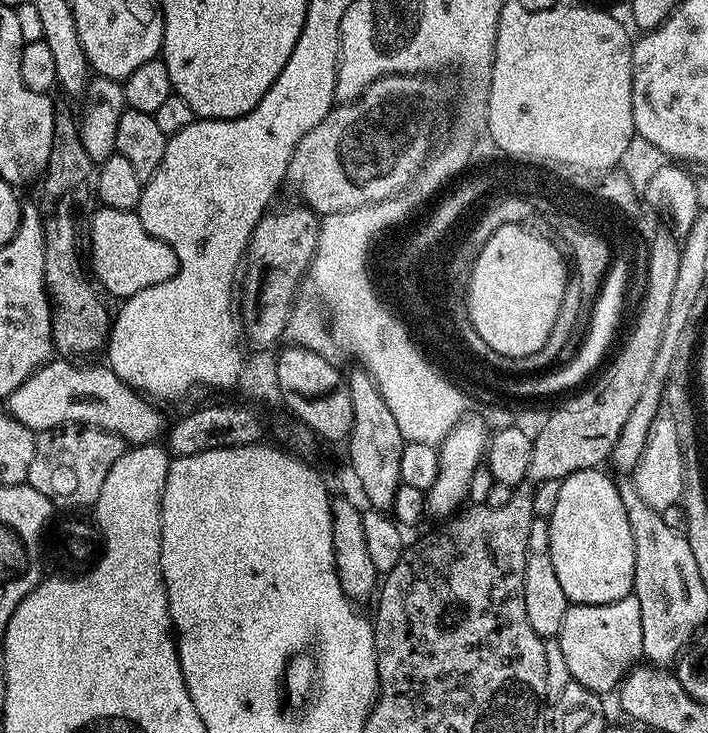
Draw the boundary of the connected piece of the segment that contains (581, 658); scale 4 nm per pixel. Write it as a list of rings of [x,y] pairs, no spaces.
[[[633,594],[609,604],[569,604],[558,643],[562,658],[566,658],[568,675],[575,683],[597,694],[615,693],[644,654],[642,606]]]

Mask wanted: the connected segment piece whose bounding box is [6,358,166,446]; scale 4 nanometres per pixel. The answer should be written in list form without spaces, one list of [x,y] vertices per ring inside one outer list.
[[[53,358],[41,366],[37,372],[26,378],[22,386],[18,386],[18,390],[6,397],[8,413],[18,422],[22,422],[22,426],[31,428],[37,434],[65,424],[90,424],[93,428],[101,428],[121,436],[132,446],[153,443],[159,437],[156,435],[165,431],[166,423],[164,424],[159,412],[161,409],[153,401],[138,394],[135,388],[124,384],[122,378],[118,378],[118,374],[114,374],[111,368],[75,368],[72,364],[75,363],[64,358]]]

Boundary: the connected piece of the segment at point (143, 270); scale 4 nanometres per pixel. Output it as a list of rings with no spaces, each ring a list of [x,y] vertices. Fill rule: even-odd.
[[[100,206],[93,211],[90,221],[90,267],[109,297],[127,298],[174,279],[180,263],[166,242],[148,233],[135,211]]]

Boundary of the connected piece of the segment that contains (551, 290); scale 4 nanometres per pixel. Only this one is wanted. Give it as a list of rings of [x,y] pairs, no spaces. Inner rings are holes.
[[[519,223],[504,225],[493,232],[474,262],[466,299],[468,321],[473,324],[482,342],[498,354],[512,356],[513,359],[522,359],[541,350],[546,338],[550,337],[570,279],[565,253],[548,236],[535,236],[531,230],[531,227]]]

